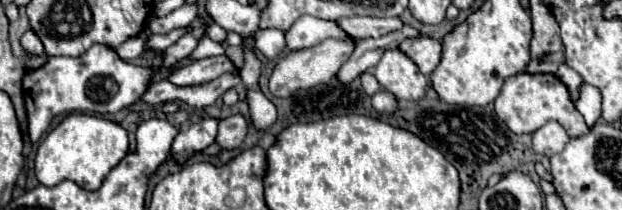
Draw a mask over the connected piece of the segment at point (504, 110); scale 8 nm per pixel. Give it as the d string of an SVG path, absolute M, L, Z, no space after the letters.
M521 73L521 75L507 77L499 97L495 99L495 113L513 133L519 133L519 135L535 133L535 129L543 127L551 119L561 123L569 137L581 137L589 133L589 127L583 115L575 109L571 95L567 93L567 87L563 85L563 81L559 81L557 75L551 75L551 73L539 73L539 75Z

